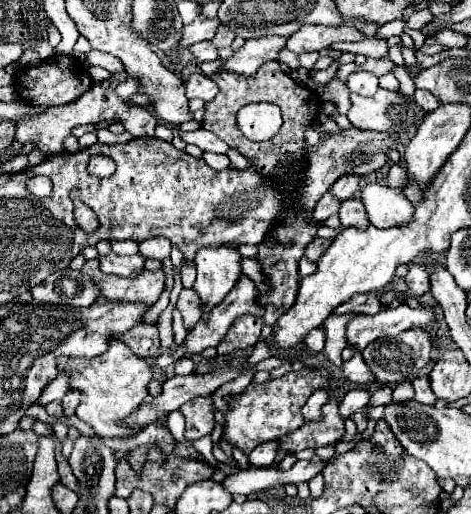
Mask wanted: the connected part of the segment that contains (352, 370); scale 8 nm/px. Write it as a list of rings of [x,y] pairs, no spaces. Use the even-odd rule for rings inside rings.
[[[355,347],[353,357],[351,357],[349,361],[345,361],[345,365],[343,365],[343,375],[345,375],[349,381],[357,383],[357,385],[367,385],[367,383],[373,383],[373,381],[375,381],[375,375],[369,373],[369,367],[367,367],[365,361],[363,361],[361,349],[357,349],[357,347]]]

